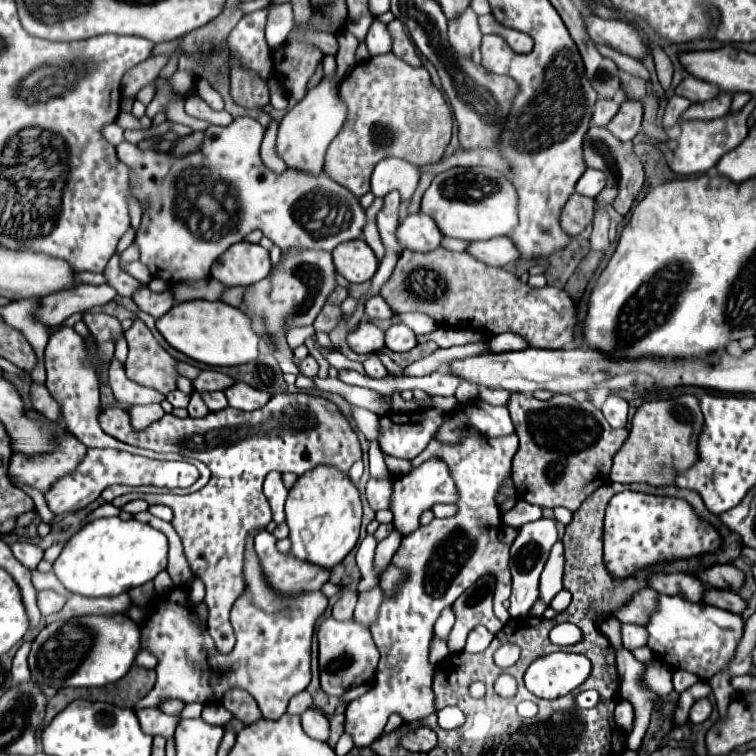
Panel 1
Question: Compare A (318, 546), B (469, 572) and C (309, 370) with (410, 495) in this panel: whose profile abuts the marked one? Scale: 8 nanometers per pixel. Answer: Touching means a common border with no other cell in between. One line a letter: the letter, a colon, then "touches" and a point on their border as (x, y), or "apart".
A: apart
B: touches (448, 470)
C: apart

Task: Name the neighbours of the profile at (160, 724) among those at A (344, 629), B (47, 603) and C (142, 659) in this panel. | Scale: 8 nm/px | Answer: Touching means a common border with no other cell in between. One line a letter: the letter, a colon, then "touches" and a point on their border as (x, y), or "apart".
A: apart
B: apart
C: apart

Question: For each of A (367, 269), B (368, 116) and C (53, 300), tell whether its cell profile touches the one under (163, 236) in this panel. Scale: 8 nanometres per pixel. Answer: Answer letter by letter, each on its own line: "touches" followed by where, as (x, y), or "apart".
A: touches (345, 242)
B: touches (340, 184)
C: apart

